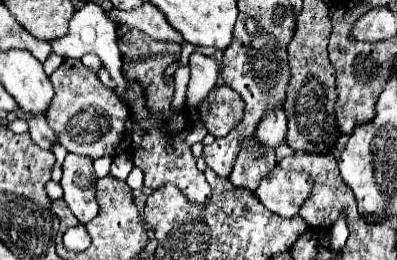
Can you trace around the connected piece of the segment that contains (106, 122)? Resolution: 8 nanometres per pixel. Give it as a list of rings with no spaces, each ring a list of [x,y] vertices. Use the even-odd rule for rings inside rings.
[[[65,60],[53,74],[51,82],[55,88],[53,108],[49,110],[47,124],[59,138],[59,144],[73,154],[101,158],[101,156],[115,156],[125,152],[131,146],[131,120],[129,110],[117,94],[103,86],[97,74],[81,64],[81,60]]]

